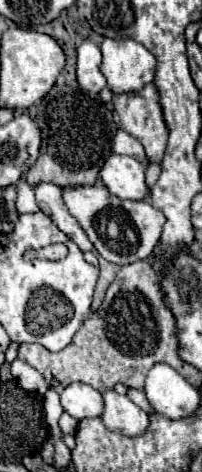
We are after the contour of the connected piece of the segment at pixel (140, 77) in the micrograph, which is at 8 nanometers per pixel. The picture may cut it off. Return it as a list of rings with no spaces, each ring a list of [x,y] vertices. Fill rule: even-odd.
[[[132,38],[102,42],[102,72],[108,80],[108,88],[114,94],[136,92],[144,84],[154,80],[156,56]]]

